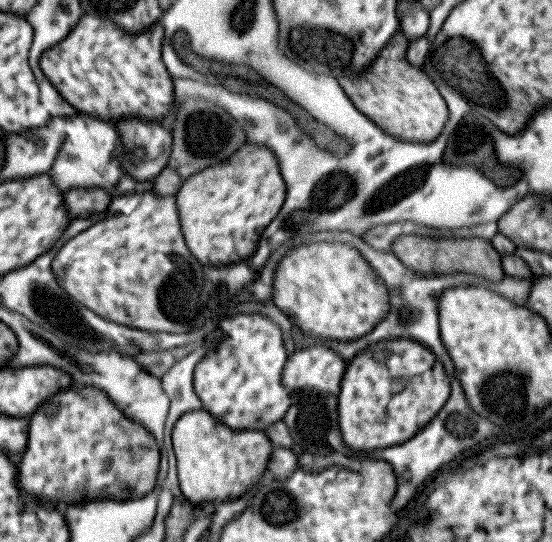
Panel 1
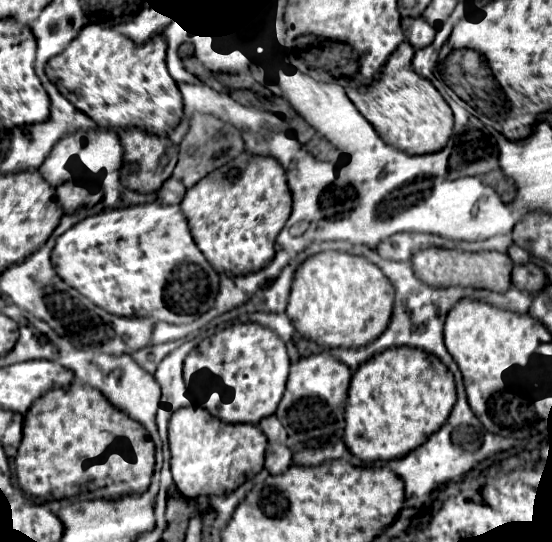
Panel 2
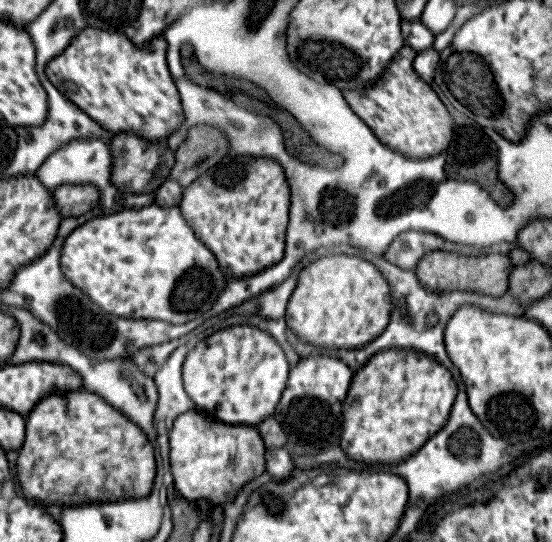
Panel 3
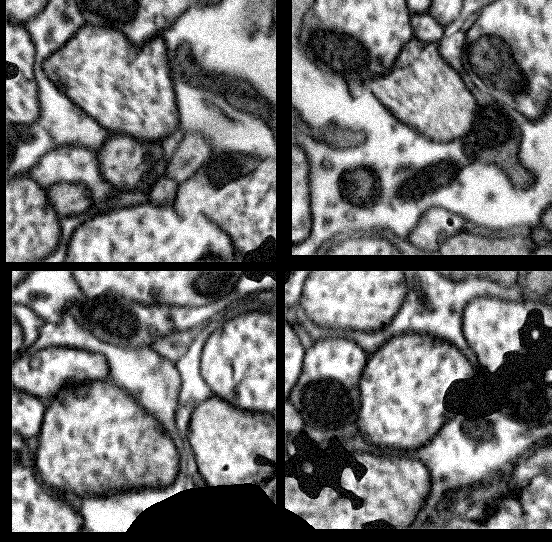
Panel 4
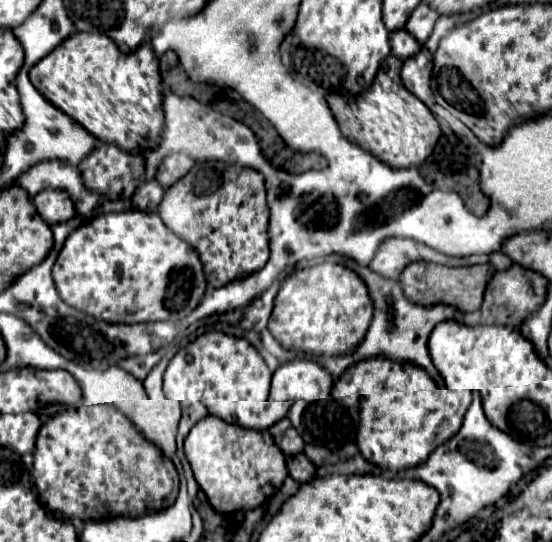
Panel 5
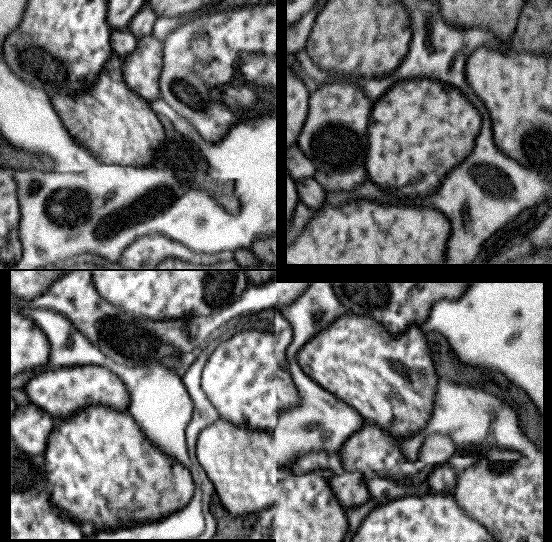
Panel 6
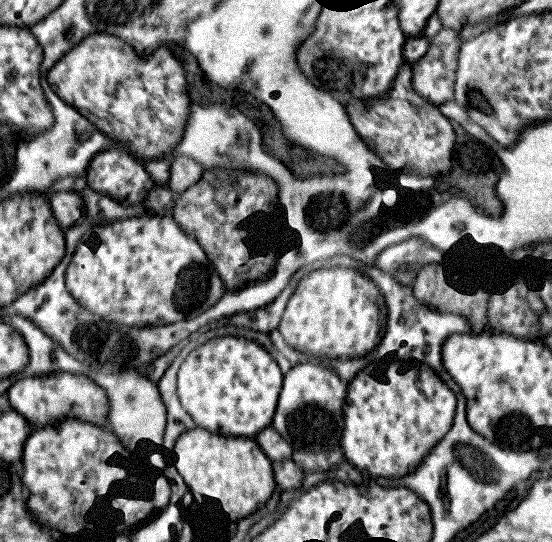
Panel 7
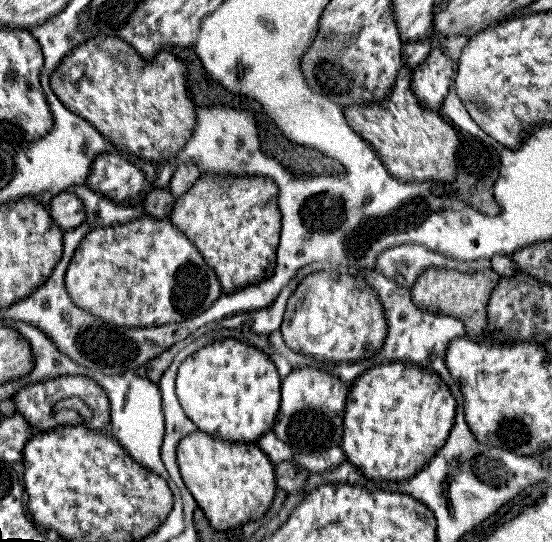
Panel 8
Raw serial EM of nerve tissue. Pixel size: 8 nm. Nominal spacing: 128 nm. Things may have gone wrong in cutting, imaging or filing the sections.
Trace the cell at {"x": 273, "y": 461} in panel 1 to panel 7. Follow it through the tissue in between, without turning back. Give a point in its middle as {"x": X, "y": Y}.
{"x": 289, "y": 476}

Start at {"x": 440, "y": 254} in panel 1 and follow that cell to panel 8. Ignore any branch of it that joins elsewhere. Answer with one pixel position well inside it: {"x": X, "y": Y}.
{"x": 452, "y": 293}

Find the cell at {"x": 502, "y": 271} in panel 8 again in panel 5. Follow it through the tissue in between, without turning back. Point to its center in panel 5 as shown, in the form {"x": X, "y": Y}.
{"x": 500, "y": 262}

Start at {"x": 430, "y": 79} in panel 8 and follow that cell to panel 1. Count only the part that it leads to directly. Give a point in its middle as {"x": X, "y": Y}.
{"x": 418, "y": 50}

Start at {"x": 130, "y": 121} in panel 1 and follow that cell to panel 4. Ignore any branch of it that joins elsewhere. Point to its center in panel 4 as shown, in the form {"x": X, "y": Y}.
{"x": 130, "y": 165}

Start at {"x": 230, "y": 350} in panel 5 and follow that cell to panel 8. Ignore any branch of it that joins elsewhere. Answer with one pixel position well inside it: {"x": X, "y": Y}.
{"x": 228, "y": 390}

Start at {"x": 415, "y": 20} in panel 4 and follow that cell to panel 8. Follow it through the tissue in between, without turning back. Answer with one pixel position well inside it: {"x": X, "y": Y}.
{"x": 414, "y": 53}

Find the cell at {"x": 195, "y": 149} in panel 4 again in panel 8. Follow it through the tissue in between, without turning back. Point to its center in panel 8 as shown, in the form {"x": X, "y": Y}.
{"x": 185, "y": 176}

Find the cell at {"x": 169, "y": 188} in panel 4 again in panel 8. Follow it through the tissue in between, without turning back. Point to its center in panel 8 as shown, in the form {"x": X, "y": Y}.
{"x": 159, "y": 204}

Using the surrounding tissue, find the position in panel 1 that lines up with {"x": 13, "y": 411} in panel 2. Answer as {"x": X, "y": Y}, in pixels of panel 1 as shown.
{"x": 19, "y": 419}

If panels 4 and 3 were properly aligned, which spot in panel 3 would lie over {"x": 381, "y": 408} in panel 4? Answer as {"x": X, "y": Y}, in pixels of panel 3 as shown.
{"x": 365, "y": 427}

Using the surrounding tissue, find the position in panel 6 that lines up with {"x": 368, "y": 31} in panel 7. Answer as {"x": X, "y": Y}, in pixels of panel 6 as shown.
{"x": 77, "y": 28}

